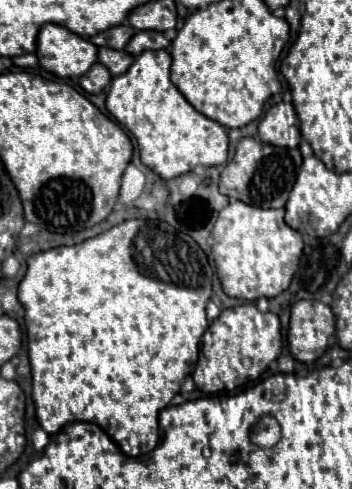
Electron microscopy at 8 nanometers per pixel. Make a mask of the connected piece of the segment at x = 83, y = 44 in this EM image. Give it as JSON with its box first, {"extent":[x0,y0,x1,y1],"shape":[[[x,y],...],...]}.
{"extent":[36,24,98,78],"shape":[[[44,24],[38,32],[38,38],[36,38],[36,56],[38,56],[38,62],[44,70],[56,74],[58,78],[70,78],[70,76],[82,76],[90,70],[90,66],[98,60],[98,48],[80,38],[78,34],[66,30],[64,26],[58,26],[58,24]]]}

